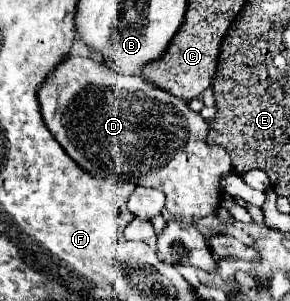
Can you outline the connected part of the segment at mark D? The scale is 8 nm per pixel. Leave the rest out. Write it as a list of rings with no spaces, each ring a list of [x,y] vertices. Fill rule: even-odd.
[[[69,54],[69,58],[65,58],[65,62],[61,62],[61,66],[57,66],[57,70],[53,70],[53,74],[49,74],[49,78],[45,78],[45,82],[39,86],[37,90],[39,94],[39,106],[41,106],[41,116],[45,126],[49,128],[49,132],[53,134],[53,138],[65,148],[65,152],[89,174],[97,176],[97,178],[107,178],[107,176],[125,176],[125,180],[131,180],[135,184],[141,186],[149,186],[149,188],[161,188],[167,196],[167,210],[177,216],[177,218],[201,218],[207,214],[215,212],[215,206],[219,204],[219,176],[225,176],[231,172],[231,158],[229,154],[221,148],[221,146],[209,146],[205,142],[207,132],[209,132],[209,124],[207,120],[203,120],[199,114],[189,110],[189,104],[183,102],[181,98],[175,98],[163,90],[157,90],[153,84],[145,82],[139,76],[123,76],[117,74],[113,70],[109,70],[107,64],[93,60],[91,56],[75,56]]]

